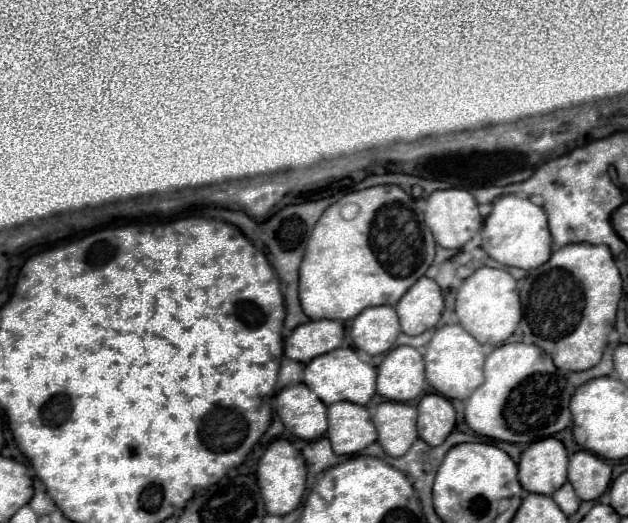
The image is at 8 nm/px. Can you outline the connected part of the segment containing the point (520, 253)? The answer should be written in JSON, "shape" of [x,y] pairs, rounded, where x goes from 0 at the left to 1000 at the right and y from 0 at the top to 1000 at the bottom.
{"shape":[[[799,373],[783,388],[783,403],[768,434],[768,476],[793,503],[825,514],[854,514],[876,495],[879,453],[873,442],[869,407],[841,377]]]}

